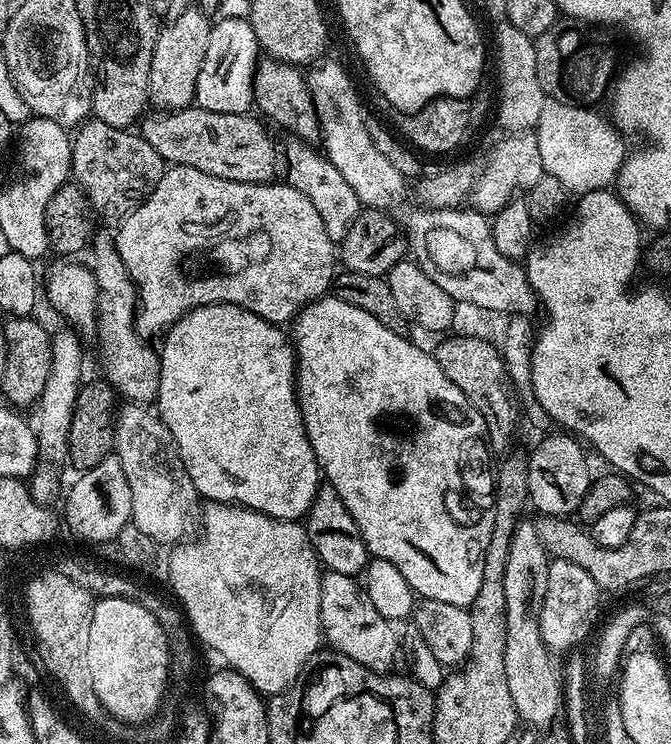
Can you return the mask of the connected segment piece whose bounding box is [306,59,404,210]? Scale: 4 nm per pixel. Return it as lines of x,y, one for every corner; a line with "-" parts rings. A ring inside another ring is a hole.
326,60
319,66
309,67
306,72
312,108
320,123
322,151
330,162
334,162
334,166
338,166
342,178
350,182
350,190
358,194
365,209
376,210
381,206
388,206
384,204
396,204
404,192
404,176
392,165
392,160
386,153
376,149
376,140
360,109
360,96
356,93
347,70
336,60

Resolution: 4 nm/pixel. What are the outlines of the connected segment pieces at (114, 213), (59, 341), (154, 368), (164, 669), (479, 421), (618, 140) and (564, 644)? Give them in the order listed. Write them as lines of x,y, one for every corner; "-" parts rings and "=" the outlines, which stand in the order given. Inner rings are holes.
89,118
75,129
72,136
72,176
87,196
91,211
104,220
119,222
129,216
141,200
152,193
154,186
158,186
165,171
166,161
160,157
158,150
154,150
154,146
150,146
150,142
146,142
135,131
106,126
106,122
=
71,330
51,333
52,357
50,358
50,374
46,378
46,386
42,390
38,403
31,409
30,423
36,433
36,441
40,444
40,456
48,460
68,460
68,435
74,402
82,387
80,375
84,372
84,348
81,337
=
108,235
96,239
92,244
90,267
98,282
97,335
104,364
104,378
117,393
131,403
148,404
155,401
160,381
160,357
157,349
137,331
135,316
139,296
136,285
117,252
115,241
=
126,598
97,599
92,606
92,617
88,627
86,666
98,702
114,718
123,720
125,724
140,725
155,717
165,703
164,687
168,688
170,684
166,634
158,624
157,613
=
325,294
319,300
304,305
291,328
290,339
296,350
296,399
300,402
300,413
310,438
310,446
314,446
323,479
332,484
334,490
338,490
338,498
346,502
346,510
350,510
366,542
369,557
392,562
402,572
402,577
406,578
417,597
467,609
474,598
478,598
478,590
482,586
484,551
486,546
490,546
496,509
494,460
492,464
492,456
488,453
488,427
482,414
478,414
478,410
469,405
466,394
462,394
462,390
458,390
458,386
446,378
442,366
438,366
435,355
429,349
427,352
411,344
407,335
386,330
378,318
366,314
366,310
358,310
358,306
350,306
350,302
342,302
335,294
=
550,99
544,101
534,129
538,154
542,154
545,173
558,178
569,193
598,192
615,185
616,175
626,159
625,137
605,117
604,120
588,106
=
565,559
552,560
548,565
546,590
541,593
537,609
539,630
543,642
556,652
568,652
581,645
580,636
588,626
588,614
596,606
596,596
599,588
590,574

